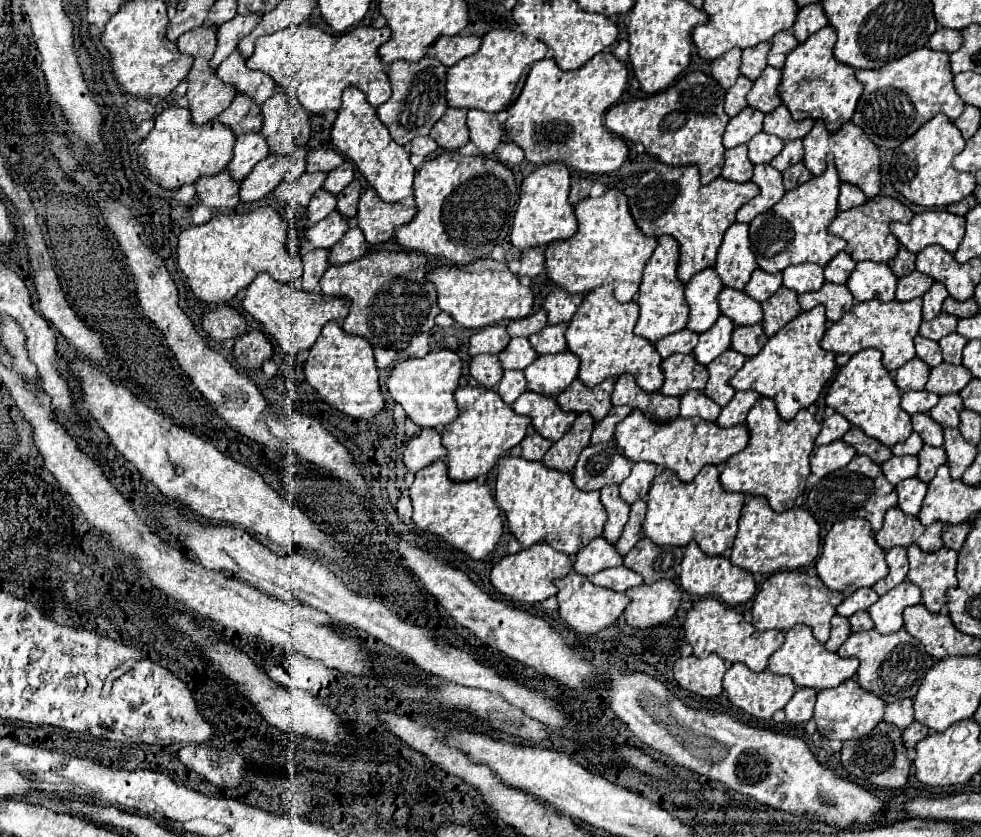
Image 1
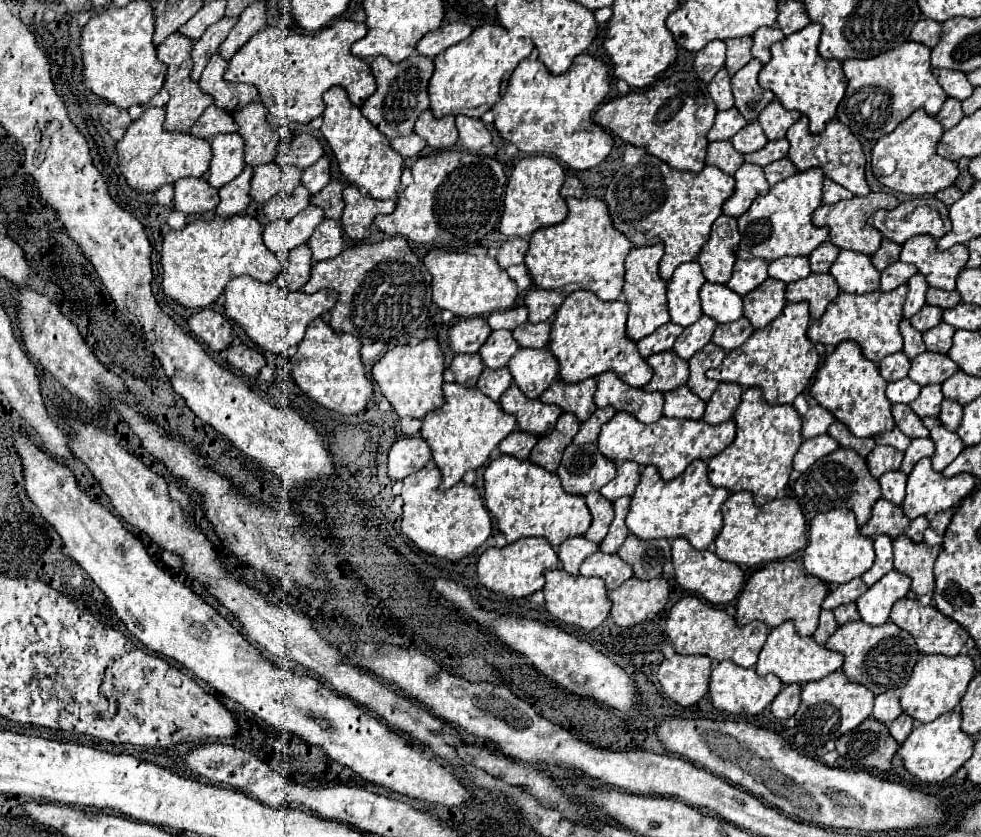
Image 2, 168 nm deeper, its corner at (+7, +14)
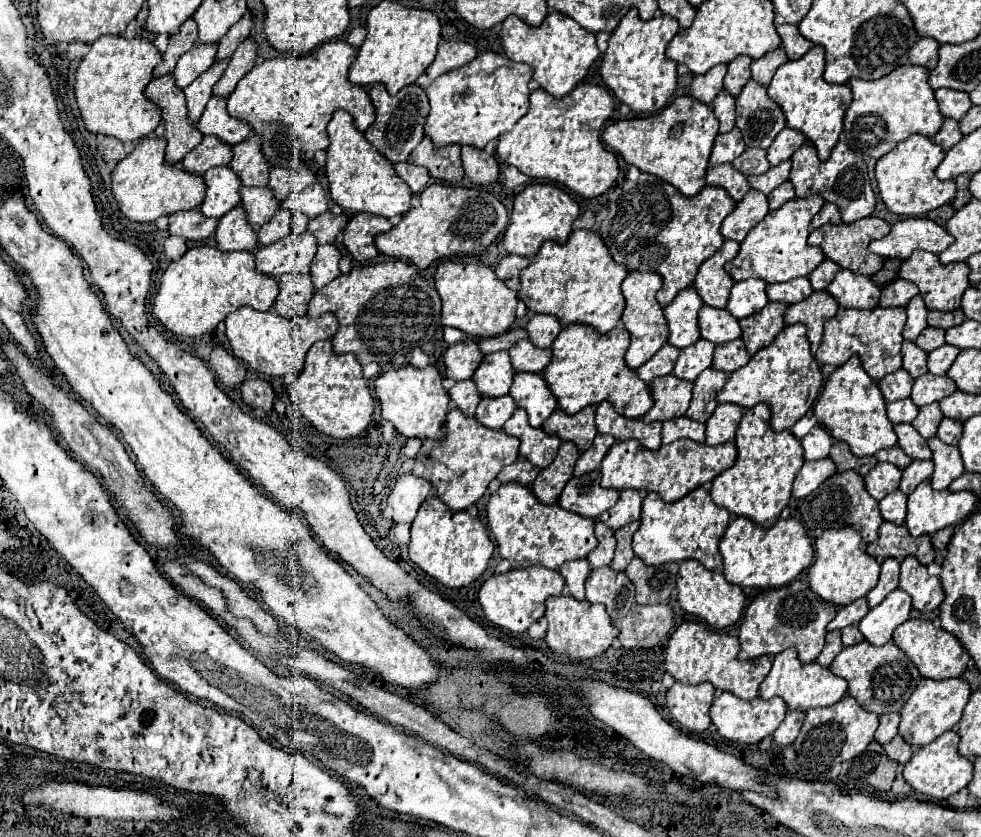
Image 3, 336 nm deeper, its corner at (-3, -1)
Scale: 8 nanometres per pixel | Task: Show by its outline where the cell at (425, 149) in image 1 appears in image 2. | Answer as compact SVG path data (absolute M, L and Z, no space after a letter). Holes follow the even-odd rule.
M412 133L406 137L396 137L394 141L390 141L390 147L404 159L412 159L418 157L418 153L426 147L426 141L422 141L422 137L418 137L416 133Z

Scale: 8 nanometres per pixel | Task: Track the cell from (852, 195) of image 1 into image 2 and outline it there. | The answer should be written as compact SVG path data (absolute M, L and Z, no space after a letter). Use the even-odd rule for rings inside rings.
M824 179L824 187L822 187L822 203L838 203L842 199L852 199L852 193L848 189L842 189L838 183Z

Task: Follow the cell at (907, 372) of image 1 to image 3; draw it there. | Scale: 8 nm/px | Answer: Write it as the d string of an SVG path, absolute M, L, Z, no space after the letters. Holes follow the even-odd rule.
M900 368L900 370L884 376L878 384L880 384L880 390L882 390L884 398L888 402L896 402L896 400L904 400L904 398L910 396L914 378L908 376L908 372L904 372L904 368Z

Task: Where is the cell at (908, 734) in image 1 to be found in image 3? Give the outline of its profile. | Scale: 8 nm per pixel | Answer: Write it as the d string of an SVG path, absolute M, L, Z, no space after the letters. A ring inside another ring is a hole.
M894 736L892 742L884 744L884 750L888 754L888 758L896 760L896 762L908 762L914 756L914 748L902 738L902 736Z

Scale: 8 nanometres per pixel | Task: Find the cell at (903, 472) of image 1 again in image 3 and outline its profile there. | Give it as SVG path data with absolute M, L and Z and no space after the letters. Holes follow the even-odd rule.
M882 462L882 464L876 464L872 472L868 472L864 482L866 482L866 490L870 492L870 496L876 500L882 500L886 494L898 490L900 478L902 478L900 468L896 468L894 464Z

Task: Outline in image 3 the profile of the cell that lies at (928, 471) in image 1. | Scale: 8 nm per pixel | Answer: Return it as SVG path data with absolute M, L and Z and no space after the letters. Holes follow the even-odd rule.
M914 460L904 472L902 472L902 482L900 490L904 494L910 494L920 482L930 480L932 476L932 460Z

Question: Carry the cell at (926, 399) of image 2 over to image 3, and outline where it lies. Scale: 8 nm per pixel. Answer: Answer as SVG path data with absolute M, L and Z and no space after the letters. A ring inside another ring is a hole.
M932 402L932 404L920 408L920 412L918 412L916 420L912 422L912 426L920 432L920 436L930 438L930 436L936 434L936 428L938 428L942 418L944 418L944 414L940 412L940 404Z

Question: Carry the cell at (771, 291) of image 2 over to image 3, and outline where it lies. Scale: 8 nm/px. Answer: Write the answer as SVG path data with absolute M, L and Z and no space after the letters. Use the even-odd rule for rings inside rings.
M770 302L760 312L740 320L742 326L742 340L746 342L746 348L750 354L762 350L768 346L776 334L786 326L784 324L784 312L788 306Z

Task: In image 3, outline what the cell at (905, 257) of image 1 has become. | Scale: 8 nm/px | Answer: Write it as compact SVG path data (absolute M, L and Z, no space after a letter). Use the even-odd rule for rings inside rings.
M896 258L886 260L884 266L882 266L882 270L876 272L876 274L872 276L872 280L874 280L878 286L884 286L884 284L888 284L888 282L892 282L892 280L898 278L900 266L902 266L902 260L896 260Z

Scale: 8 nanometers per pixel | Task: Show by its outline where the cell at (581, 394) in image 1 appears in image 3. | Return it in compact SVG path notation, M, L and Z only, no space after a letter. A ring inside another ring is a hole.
M586 406L578 414L564 414L564 410L556 408L542 428L548 434L560 436L560 440L572 440L584 452L586 448L592 446L592 440L598 434L594 418L596 418L594 406Z

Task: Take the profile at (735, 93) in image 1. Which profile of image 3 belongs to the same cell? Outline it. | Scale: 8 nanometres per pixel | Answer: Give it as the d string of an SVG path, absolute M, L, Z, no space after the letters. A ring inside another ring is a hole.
M722 90L716 100L712 102L712 110L716 114L716 118L720 120L720 132L728 132L734 128L736 124L736 98Z

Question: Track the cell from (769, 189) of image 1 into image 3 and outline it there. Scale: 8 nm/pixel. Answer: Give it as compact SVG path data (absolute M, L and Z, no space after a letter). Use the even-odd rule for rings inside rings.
M754 188L738 202L736 210L722 222L722 236L742 242L746 234L768 214L768 196Z

